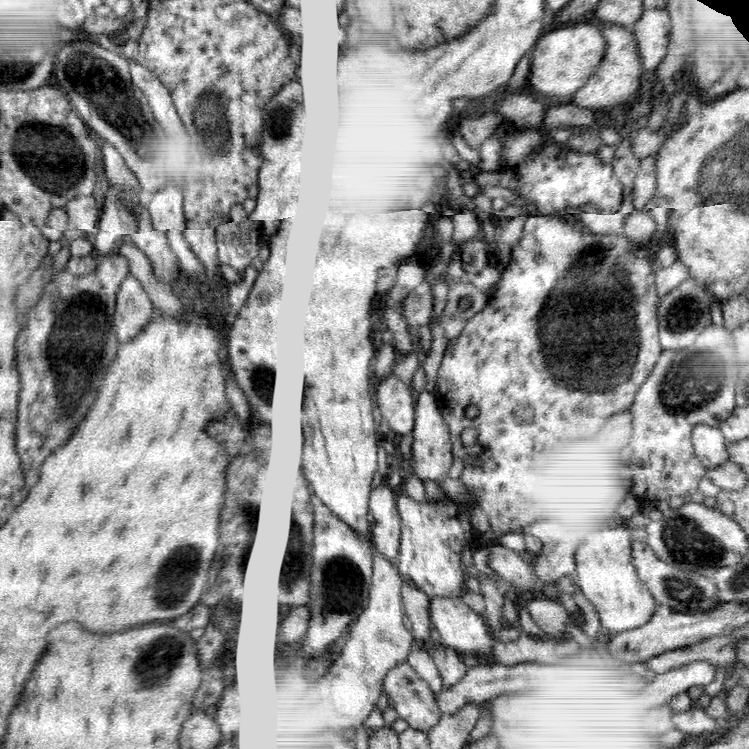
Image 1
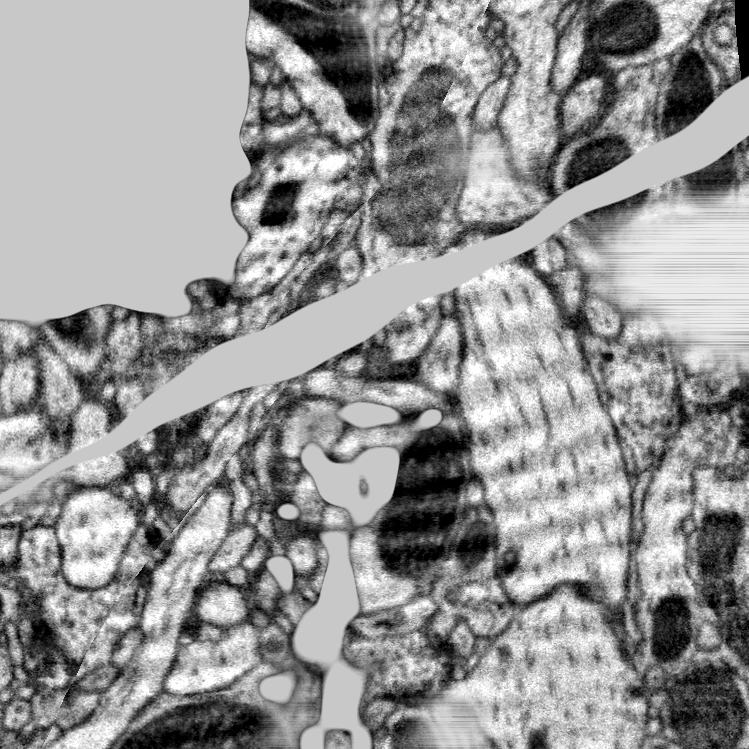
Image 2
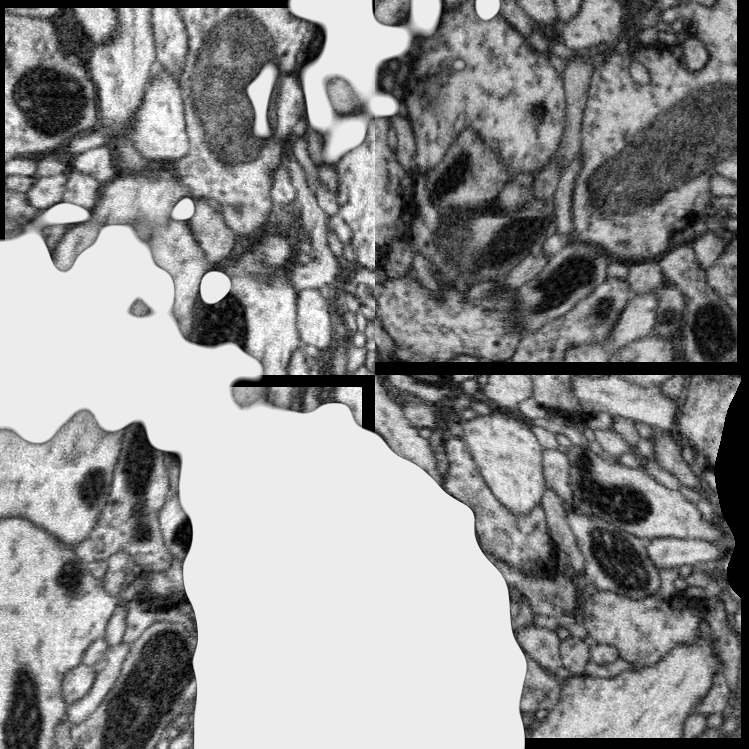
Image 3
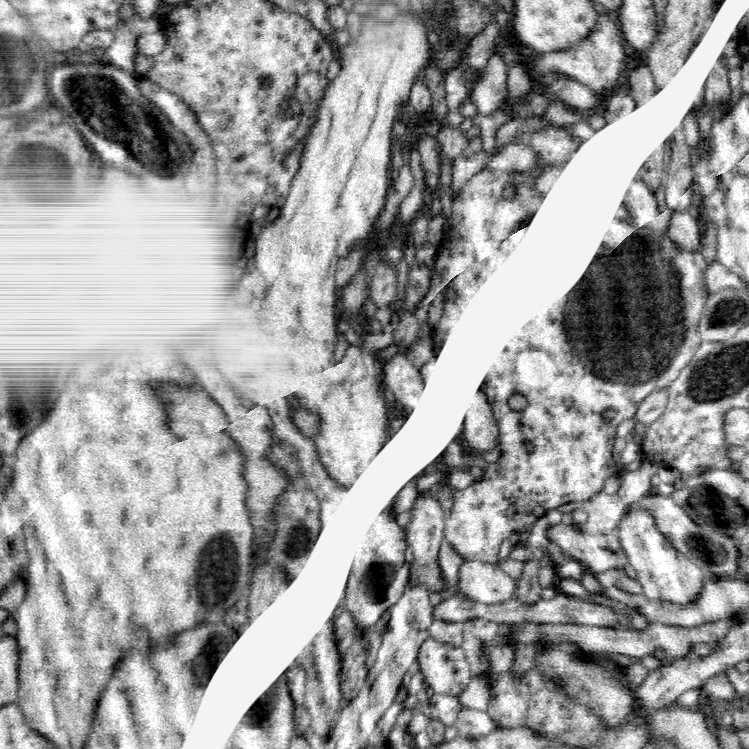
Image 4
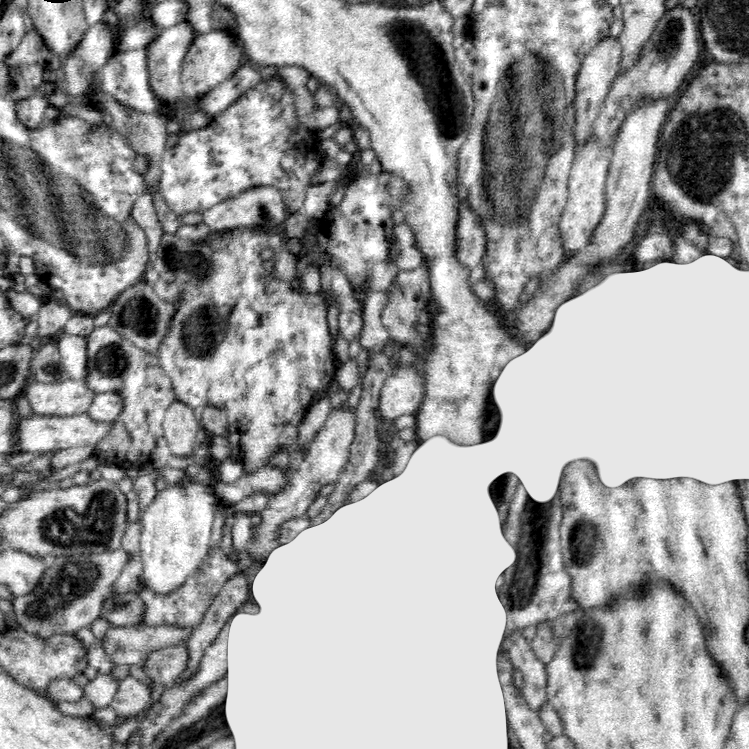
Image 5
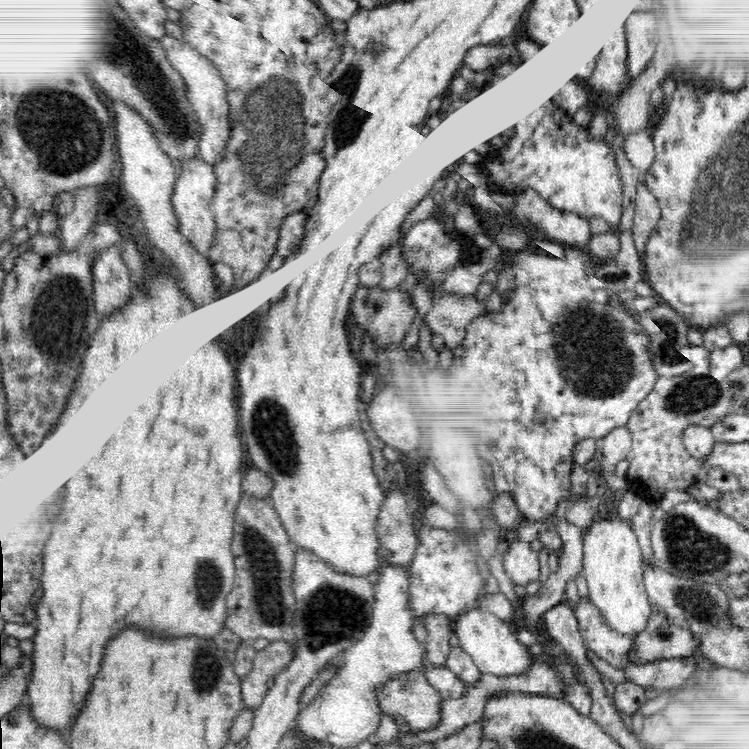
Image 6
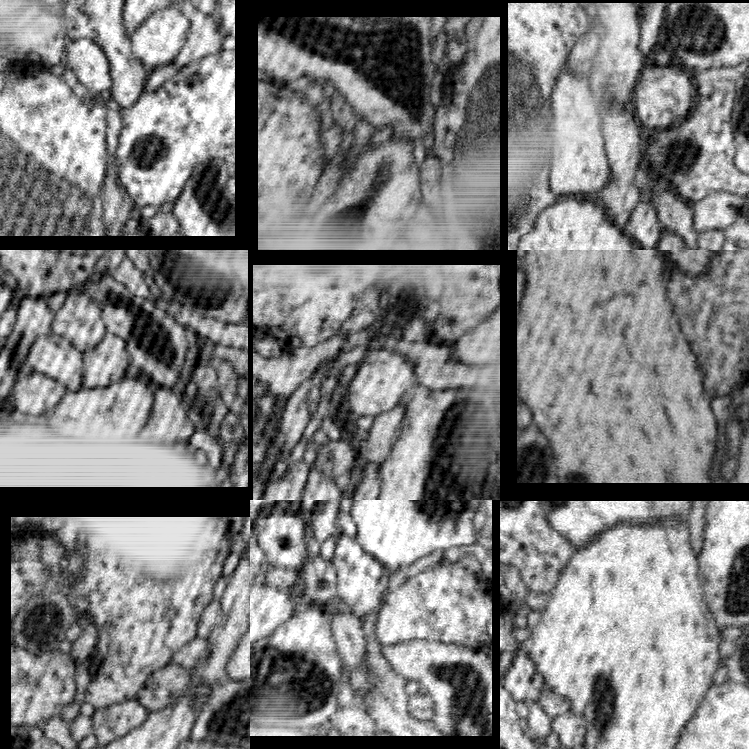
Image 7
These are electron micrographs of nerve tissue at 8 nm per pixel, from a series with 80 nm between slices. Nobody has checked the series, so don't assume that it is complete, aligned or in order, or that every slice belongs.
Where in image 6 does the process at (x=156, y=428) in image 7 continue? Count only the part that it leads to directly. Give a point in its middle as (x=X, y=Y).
(x=615, y=446)

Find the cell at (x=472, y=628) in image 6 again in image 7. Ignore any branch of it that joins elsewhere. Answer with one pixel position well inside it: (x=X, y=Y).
(x=250, y=614)

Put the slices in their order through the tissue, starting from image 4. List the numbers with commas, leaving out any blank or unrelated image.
4, 1, 6, 5, 3, 2, 7

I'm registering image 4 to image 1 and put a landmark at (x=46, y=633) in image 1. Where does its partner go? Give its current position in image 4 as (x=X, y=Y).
(x=113, y=626)

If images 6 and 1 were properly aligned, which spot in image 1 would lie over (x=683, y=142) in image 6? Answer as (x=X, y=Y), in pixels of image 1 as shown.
(x=694, y=131)

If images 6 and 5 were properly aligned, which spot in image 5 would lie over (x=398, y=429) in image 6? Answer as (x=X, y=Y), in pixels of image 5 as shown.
(x=395, y=403)

